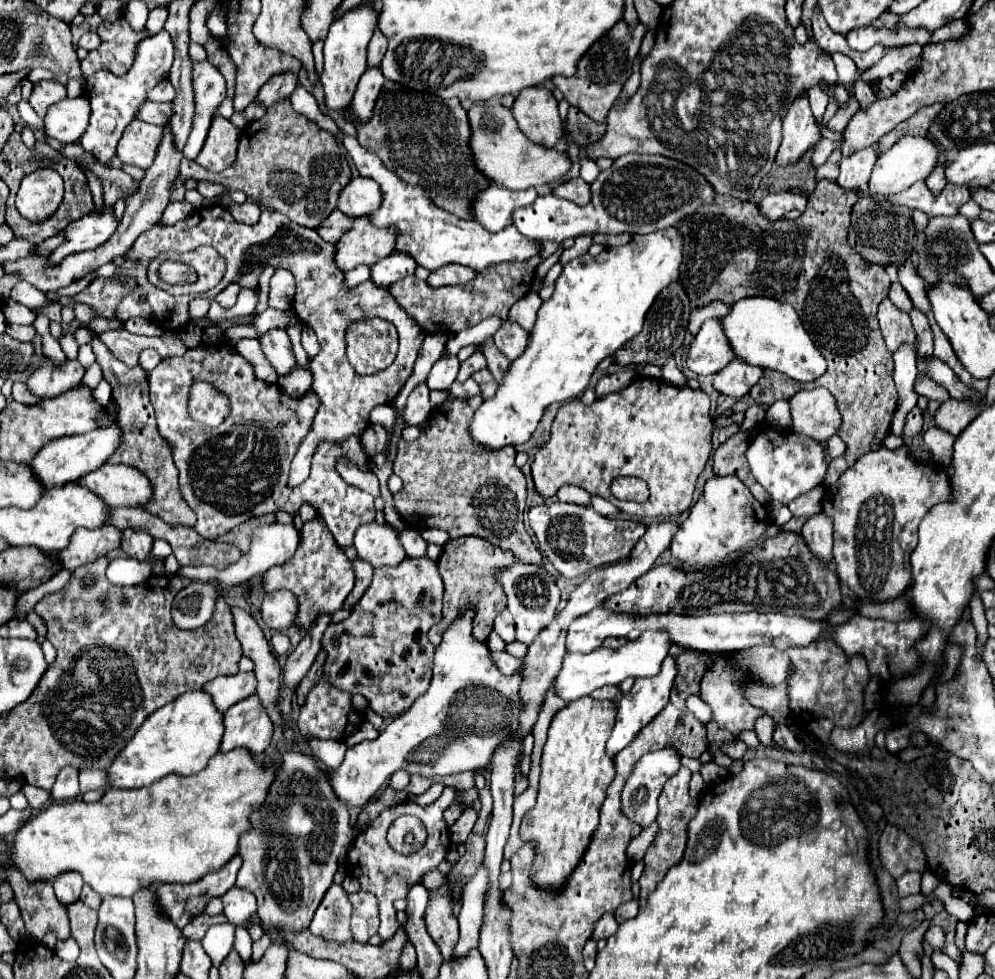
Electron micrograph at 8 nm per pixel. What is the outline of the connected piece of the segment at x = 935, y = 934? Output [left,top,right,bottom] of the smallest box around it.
[925,926,945,950]

